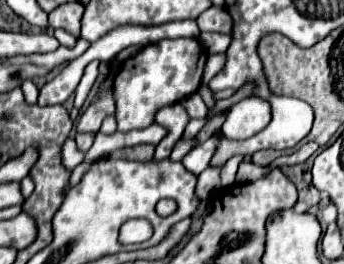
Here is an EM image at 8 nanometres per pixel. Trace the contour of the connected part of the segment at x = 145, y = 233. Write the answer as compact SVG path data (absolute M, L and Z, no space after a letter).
M139 218L139 220L129 220L121 226L118 240L121 244L141 243L149 240L151 236L153 236L153 226L145 218Z

